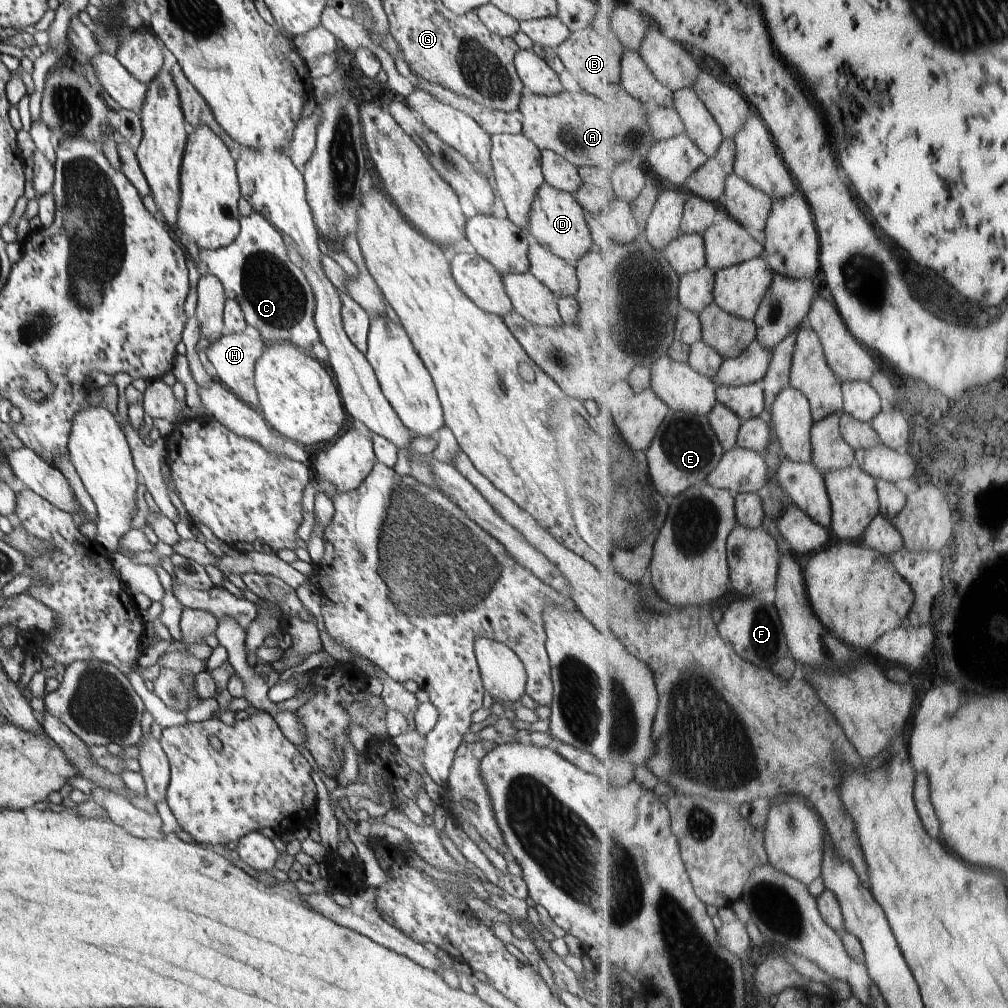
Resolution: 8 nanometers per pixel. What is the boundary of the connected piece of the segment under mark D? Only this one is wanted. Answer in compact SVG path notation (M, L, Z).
M545 182L532 201L525 232L530 236L531 241L541 243L556 256L572 263L575 267L582 256L594 246L589 231L590 225L585 221L585 212L575 199L575 195L558 190Z

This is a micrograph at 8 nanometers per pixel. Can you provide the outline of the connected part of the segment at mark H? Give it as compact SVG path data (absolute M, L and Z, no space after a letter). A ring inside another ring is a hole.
M247 325L242 332L222 334L217 341L210 343L206 350L207 357L212 366L216 368L216 380L219 380L225 387L228 387L244 402L257 409L259 400L253 379L253 370L255 362L262 354L263 348L266 345L258 330L253 326Z

